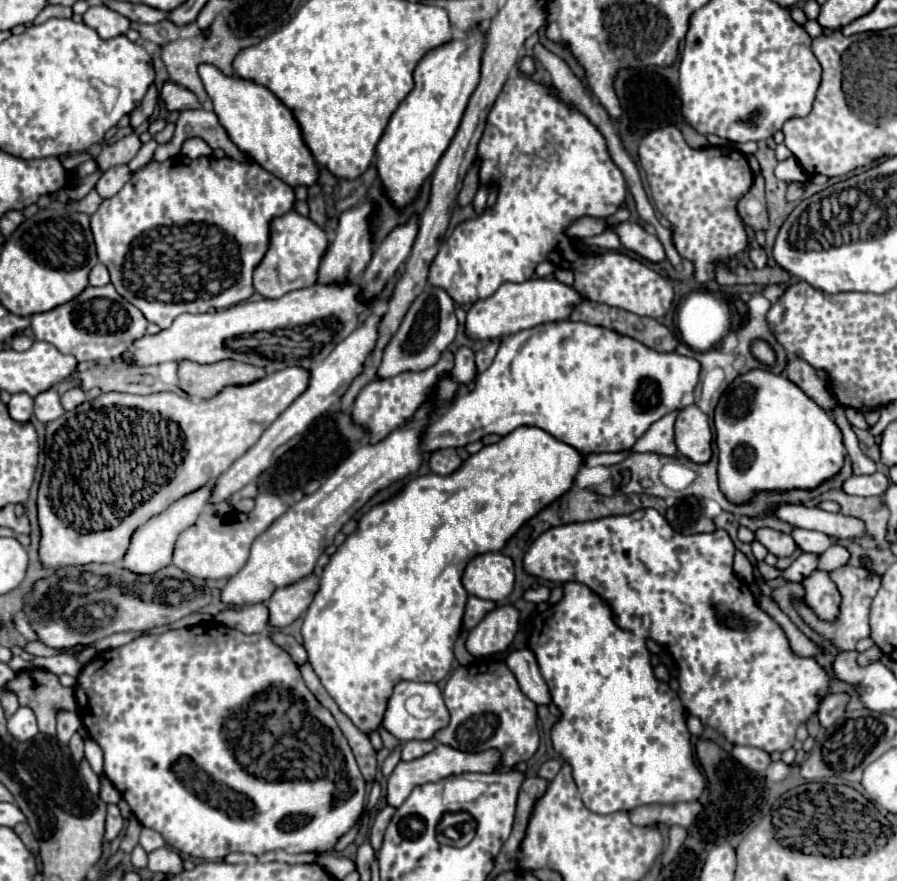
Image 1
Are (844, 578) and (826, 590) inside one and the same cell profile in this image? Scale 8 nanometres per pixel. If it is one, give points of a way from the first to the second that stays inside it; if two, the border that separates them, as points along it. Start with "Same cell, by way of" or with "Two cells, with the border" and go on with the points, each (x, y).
Two cells, with the border (837, 616), (841, 597), (836, 584), (830, 579), (829, 572)

